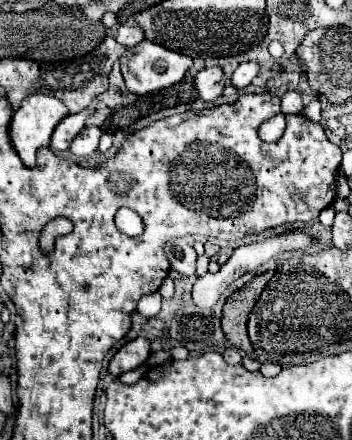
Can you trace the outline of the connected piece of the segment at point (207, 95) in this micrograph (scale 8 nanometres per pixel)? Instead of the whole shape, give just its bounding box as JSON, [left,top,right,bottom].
[195,67,225,101]

